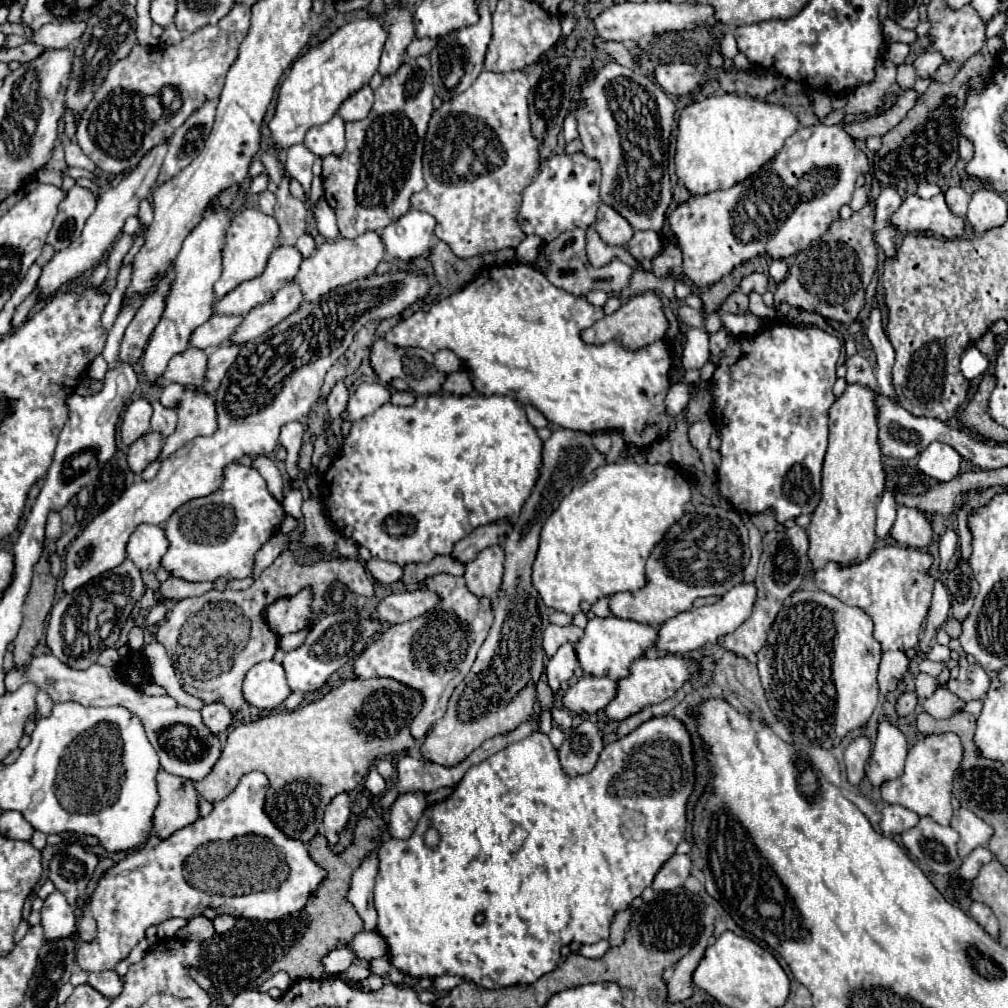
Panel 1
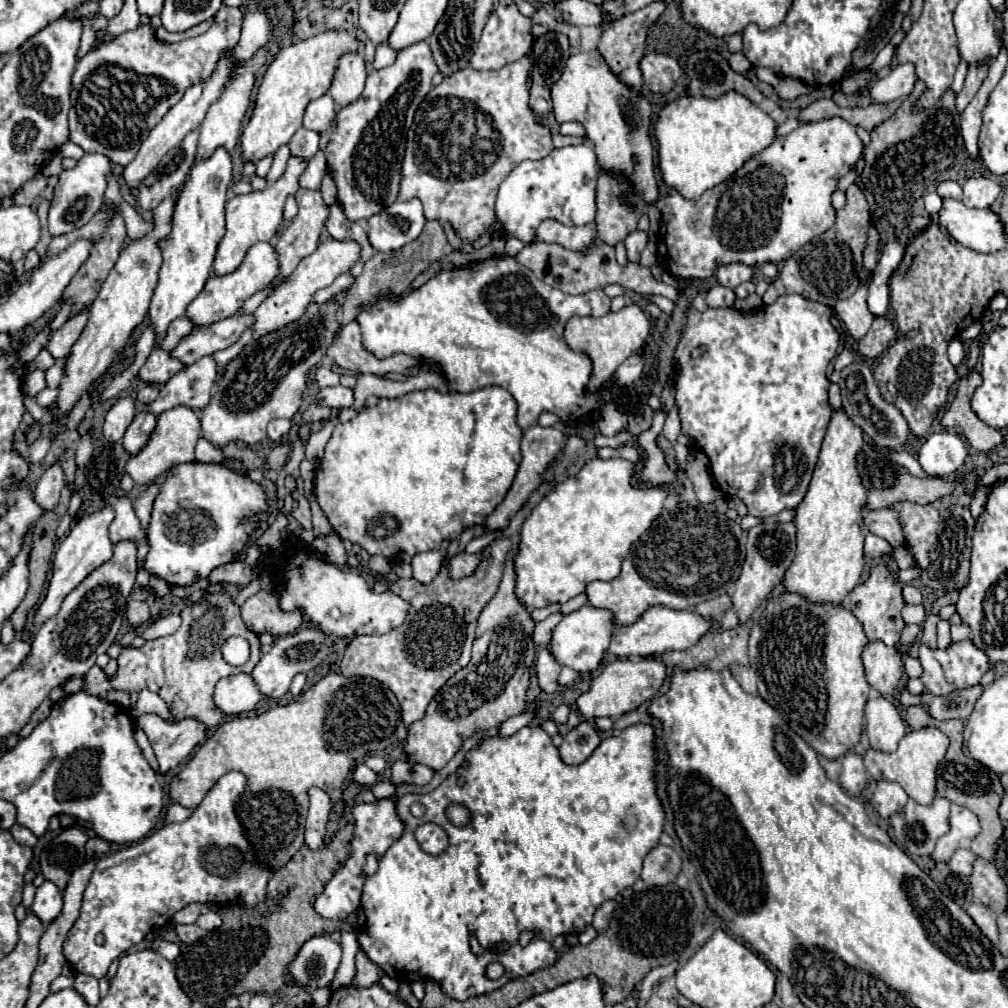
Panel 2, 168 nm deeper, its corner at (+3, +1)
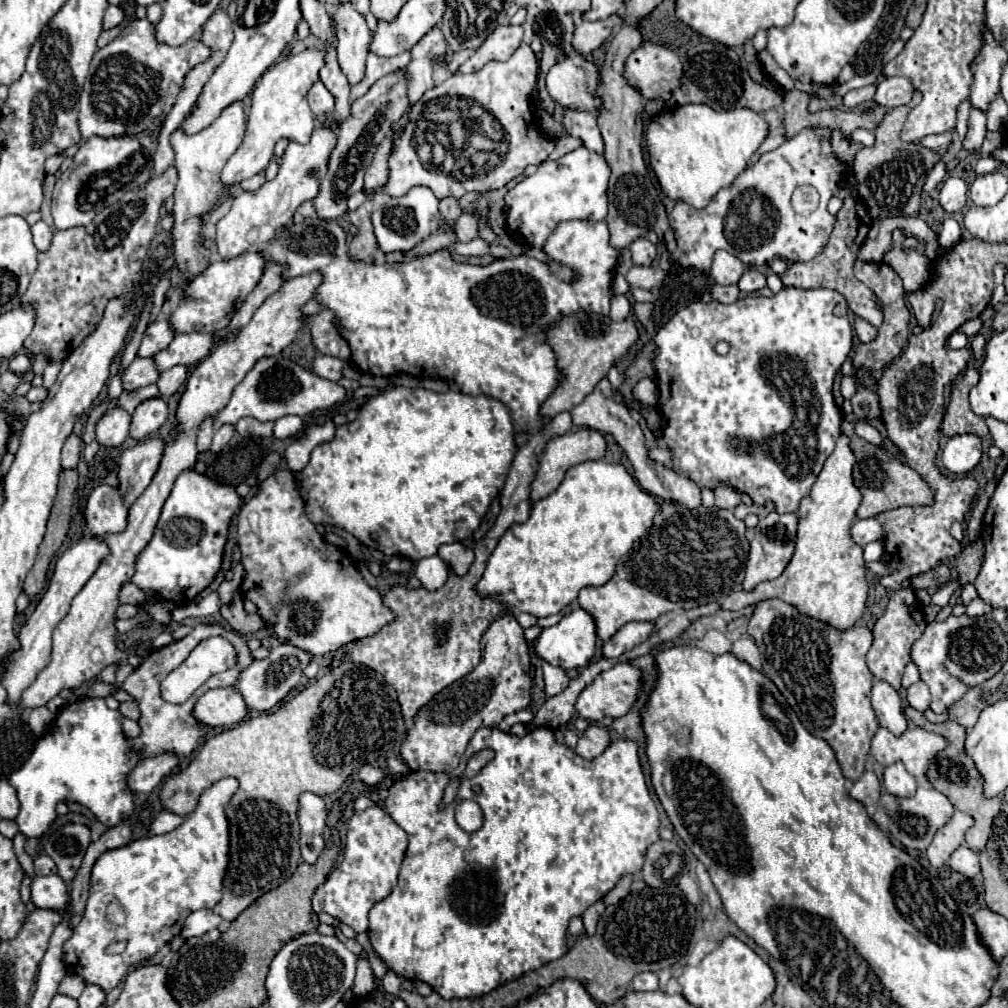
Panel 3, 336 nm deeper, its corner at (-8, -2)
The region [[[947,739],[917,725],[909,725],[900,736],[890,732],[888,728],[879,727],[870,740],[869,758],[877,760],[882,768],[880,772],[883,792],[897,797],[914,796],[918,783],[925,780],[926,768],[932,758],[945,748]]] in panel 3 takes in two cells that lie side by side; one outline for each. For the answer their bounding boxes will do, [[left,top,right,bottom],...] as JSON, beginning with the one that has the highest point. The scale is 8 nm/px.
[[869,725,947,781],[880,761,920,797]]

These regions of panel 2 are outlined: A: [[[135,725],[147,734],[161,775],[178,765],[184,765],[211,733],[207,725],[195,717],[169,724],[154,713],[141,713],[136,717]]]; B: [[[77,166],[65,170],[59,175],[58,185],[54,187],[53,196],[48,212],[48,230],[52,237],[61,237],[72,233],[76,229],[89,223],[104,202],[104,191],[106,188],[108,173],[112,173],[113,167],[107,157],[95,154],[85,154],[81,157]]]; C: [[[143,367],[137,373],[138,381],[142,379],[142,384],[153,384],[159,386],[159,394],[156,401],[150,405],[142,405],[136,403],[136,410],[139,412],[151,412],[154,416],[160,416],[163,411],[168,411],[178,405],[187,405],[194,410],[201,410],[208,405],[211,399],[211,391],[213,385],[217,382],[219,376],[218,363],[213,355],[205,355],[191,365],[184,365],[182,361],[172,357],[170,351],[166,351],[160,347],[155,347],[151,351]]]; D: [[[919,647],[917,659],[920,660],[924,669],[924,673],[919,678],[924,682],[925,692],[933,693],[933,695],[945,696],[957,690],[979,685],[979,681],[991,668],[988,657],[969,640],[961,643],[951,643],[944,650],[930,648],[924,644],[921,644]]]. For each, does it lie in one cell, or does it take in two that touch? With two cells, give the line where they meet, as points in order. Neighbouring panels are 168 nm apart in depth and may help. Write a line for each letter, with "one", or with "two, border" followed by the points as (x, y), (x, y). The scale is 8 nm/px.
A: one
B: one
C: two, border (185, 366), (172, 376), (160, 387)
D: one

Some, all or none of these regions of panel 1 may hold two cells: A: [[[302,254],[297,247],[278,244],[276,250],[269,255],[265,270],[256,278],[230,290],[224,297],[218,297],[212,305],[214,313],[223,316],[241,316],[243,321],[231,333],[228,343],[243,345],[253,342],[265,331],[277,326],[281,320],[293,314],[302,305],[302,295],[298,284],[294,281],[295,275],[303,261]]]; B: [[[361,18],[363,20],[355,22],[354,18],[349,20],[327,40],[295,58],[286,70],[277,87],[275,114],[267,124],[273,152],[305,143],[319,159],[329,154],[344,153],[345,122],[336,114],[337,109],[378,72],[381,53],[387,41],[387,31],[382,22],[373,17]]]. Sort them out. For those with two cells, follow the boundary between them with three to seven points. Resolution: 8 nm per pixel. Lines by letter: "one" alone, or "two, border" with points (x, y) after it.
A: two, border (294, 281), (283, 285), (271, 297), (255, 305), (243, 317)
B: two, border (335, 114), (323, 123), (313, 125), (304, 134), (304, 142)

